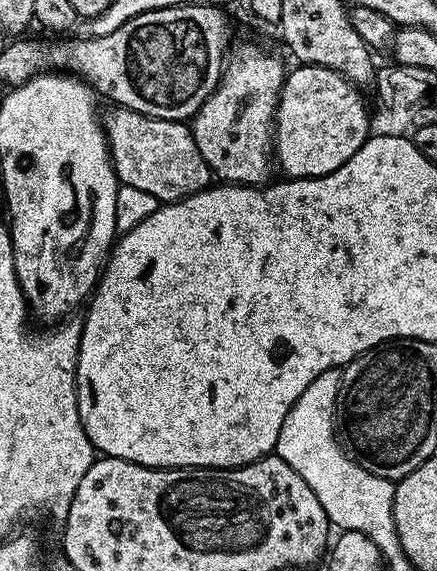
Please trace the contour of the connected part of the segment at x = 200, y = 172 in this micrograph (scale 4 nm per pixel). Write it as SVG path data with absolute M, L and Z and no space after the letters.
M116 105L111 108L108 119L103 120L104 136L108 138L108 152L112 155L112 167L116 171L117 180L125 187L142 189L142 193L150 193L161 204L176 203L180 199L190 197L194 193L204 191L213 182L212 171L206 165L202 153L198 153L198 145L192 136L191 126L179 119L159 119L131 111Z

